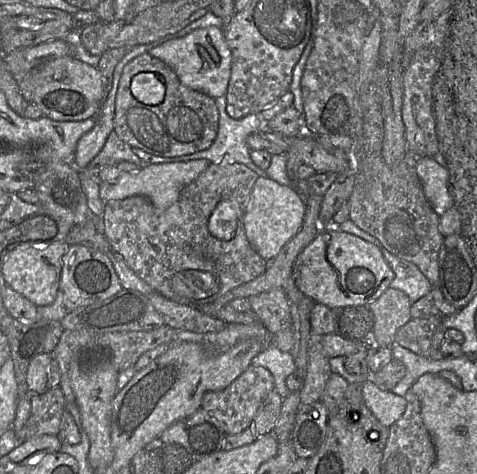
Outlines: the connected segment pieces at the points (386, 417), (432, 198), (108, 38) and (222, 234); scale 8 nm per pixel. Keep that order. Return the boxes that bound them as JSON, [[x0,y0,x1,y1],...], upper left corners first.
[[362,378,406,427],[416,157,454,215],[80,21,126,56],[209,200,244,240]]

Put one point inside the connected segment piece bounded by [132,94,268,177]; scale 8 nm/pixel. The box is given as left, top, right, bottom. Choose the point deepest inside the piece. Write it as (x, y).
(230, 146)

